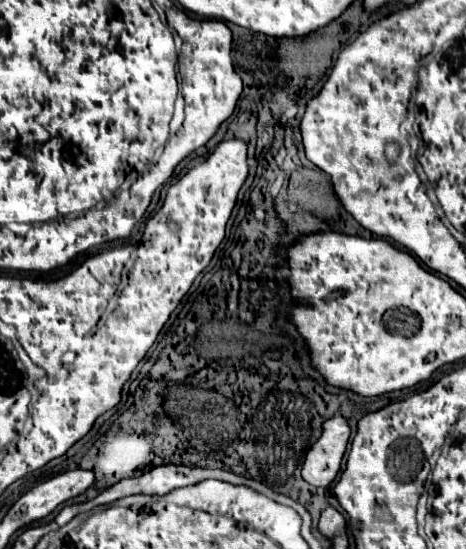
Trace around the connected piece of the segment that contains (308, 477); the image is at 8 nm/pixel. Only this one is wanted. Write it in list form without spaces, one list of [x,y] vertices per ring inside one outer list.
[[[340,414],[326,420],[322,436],[306,452],[302,478],[312,486],[328,488],[340,472],[348,438],[350,428]]]

